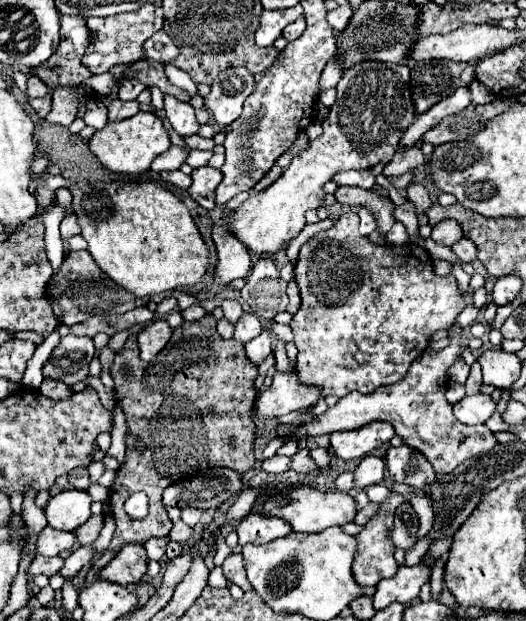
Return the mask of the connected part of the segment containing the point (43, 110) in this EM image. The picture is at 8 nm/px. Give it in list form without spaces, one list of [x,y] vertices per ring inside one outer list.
[[[46,93],[44,97],[38,97],[38,99],[30,99],[30,105],[32,109],[40,115],[40,117],[46,117],[50,113],[50,105],[52,105],[52,95]]]

